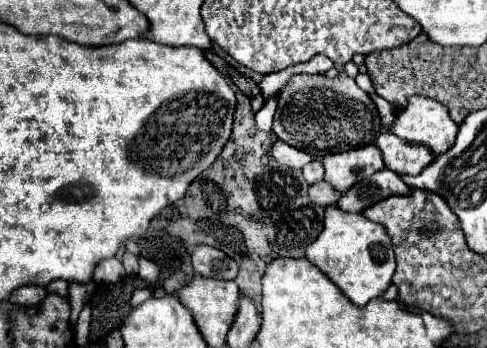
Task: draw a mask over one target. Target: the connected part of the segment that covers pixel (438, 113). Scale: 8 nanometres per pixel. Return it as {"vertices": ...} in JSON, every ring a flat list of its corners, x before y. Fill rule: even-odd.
{"vertices":[[413,95,409,97,407,107,395,115,389,131,401,139,427,145,431,151,435,151,435,155,441,155,455,143,459,125,455,125,455,121,449,117,443,103]]}

